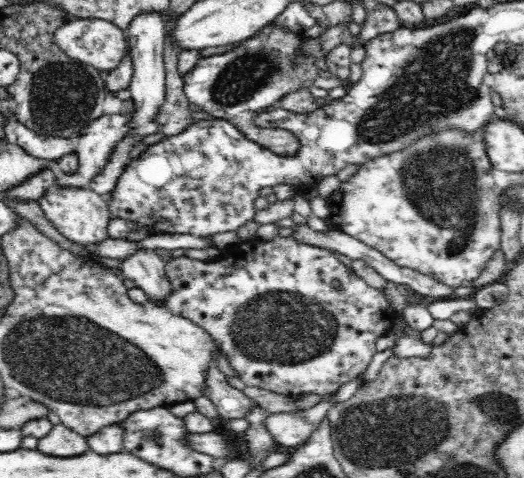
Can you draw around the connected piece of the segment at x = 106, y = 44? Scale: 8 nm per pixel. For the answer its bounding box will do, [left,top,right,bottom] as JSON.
[54,18,129,70]

